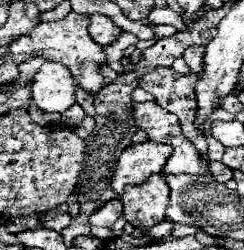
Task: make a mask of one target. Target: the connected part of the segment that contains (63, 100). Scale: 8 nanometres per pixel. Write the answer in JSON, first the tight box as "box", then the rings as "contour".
{"box":[33,62,75,112],"contour":[[[45,62],[33,76],[33,102],[45,112],[65,112],[75,104],[75,80],[59,62]]]}

